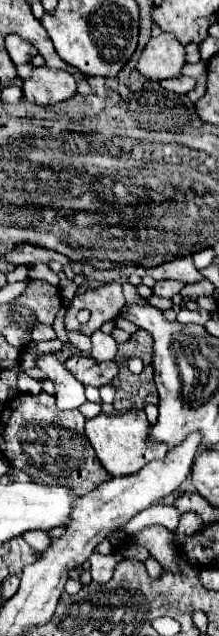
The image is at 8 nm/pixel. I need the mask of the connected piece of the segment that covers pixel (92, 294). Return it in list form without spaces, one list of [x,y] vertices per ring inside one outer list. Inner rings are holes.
[[[108,283],[108,285],[100,285],[96,289],[88,289],[72,299],[70,309],[64,317],[64,325],[66,325],[66,329],[74,329],[84,335],[92,335],[106,321],[116,319],[120,315],[120,311],[124,309],[124,305],[126,305],[126,299],[122,295],[120,283]],[[80,309],[90,311],[90,321],[84,325],[80,325],[76,321],[76,313]]]

